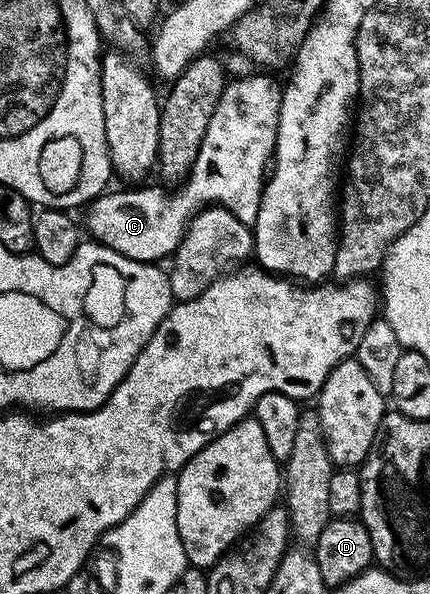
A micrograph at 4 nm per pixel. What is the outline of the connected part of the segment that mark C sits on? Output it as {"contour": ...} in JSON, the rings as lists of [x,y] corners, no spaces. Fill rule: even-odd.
{"contour":[[[261,75],[239,80],[234,91],[232,88],[223,93],[211,125],[207,125],[199,157],[179,189],[170,190],[173,191],[170,195],[161,185],[149,188],[137,185],[134,191],[106,190],[84,208],[84,230],[88,234],[90,231],[96,242],[115,249],[115,253],[123,253],[123,257],[131,257],[131,261],[157,263],[168,260],[177,250],[185,236],[185,226],[203,207],[225,207],[239,221],[256,223],[267,168],[277,149],[280,116],[279,87],[277,91],[276,85]]]}

